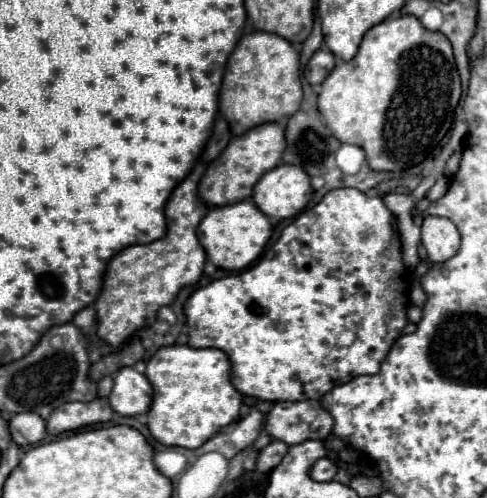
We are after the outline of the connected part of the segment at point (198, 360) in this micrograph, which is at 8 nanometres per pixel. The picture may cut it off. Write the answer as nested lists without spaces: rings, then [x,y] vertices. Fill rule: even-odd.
[[[165,346],[147,362],[145,376],[153,386],[147,426],[151,436],[163,446],[199,448],[215,432],[239,418],[243,396],[231,384],[231,362],[223,350]]]

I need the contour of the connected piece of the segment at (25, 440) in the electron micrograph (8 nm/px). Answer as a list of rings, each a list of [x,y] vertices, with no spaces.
[[[25,412],[25,414],[15,414],[9,422],[9,432],[11,438],[17,446],[27,448],[43,440],[45,436],[45,420],[39,414]]]

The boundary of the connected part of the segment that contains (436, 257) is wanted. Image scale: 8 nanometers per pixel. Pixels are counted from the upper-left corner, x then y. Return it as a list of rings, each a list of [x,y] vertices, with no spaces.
[[[425,216],[421,224],[421,240],[427,248],[427,258],[433,264],[447,262],[459,252],[461,246],[461,236],[453,222],[437,216]]]

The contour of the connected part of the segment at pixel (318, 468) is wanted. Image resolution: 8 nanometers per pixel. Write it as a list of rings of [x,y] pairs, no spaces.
[[[325,456],[325,458],[317,460],[315,466],[311,468],[311,478],[317,480],[317,482],[329,482],[337,474],[337,470],[339,470],[337,468],[337,462],[331,460],[329,456]]]

